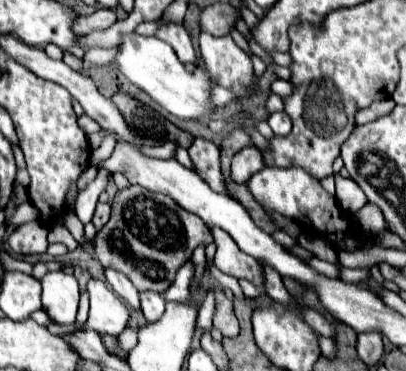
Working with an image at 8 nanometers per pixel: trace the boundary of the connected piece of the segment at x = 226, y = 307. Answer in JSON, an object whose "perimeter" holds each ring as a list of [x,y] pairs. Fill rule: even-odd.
{"perimeter":[[[213,284],[213,290],[215,290],[215,298],[217,298],[217,312],[213,318],[213,328],[217,328],[227,338],[235,338],[239,334],[239,322],[233,312],[233,304],[225,298],[219,284]]]}

